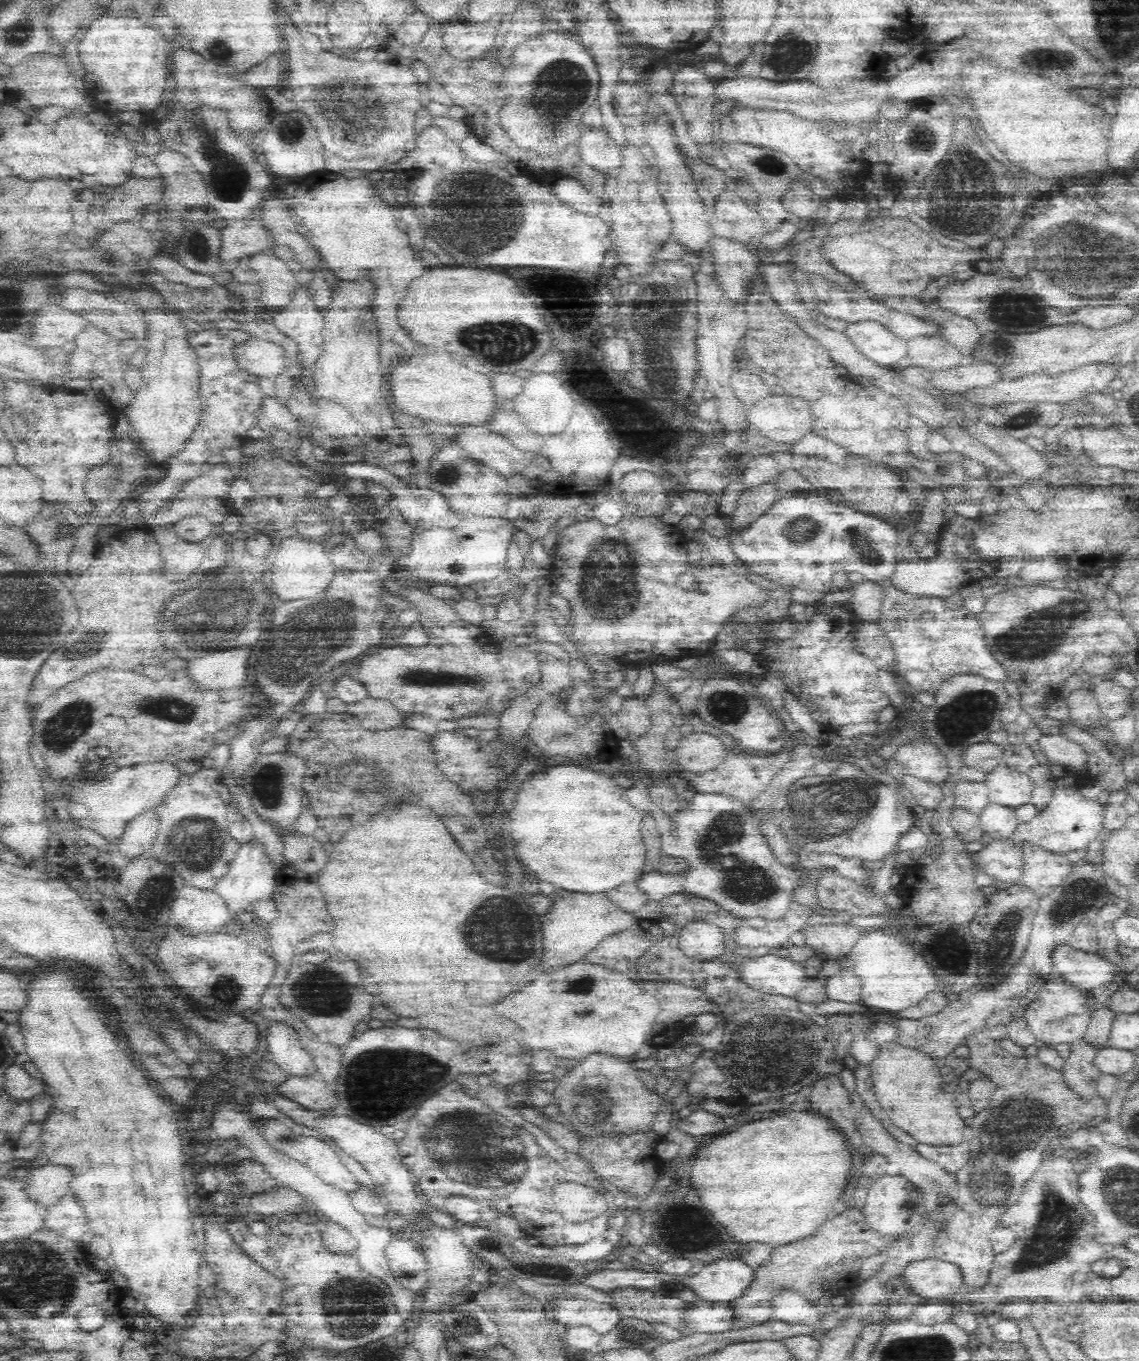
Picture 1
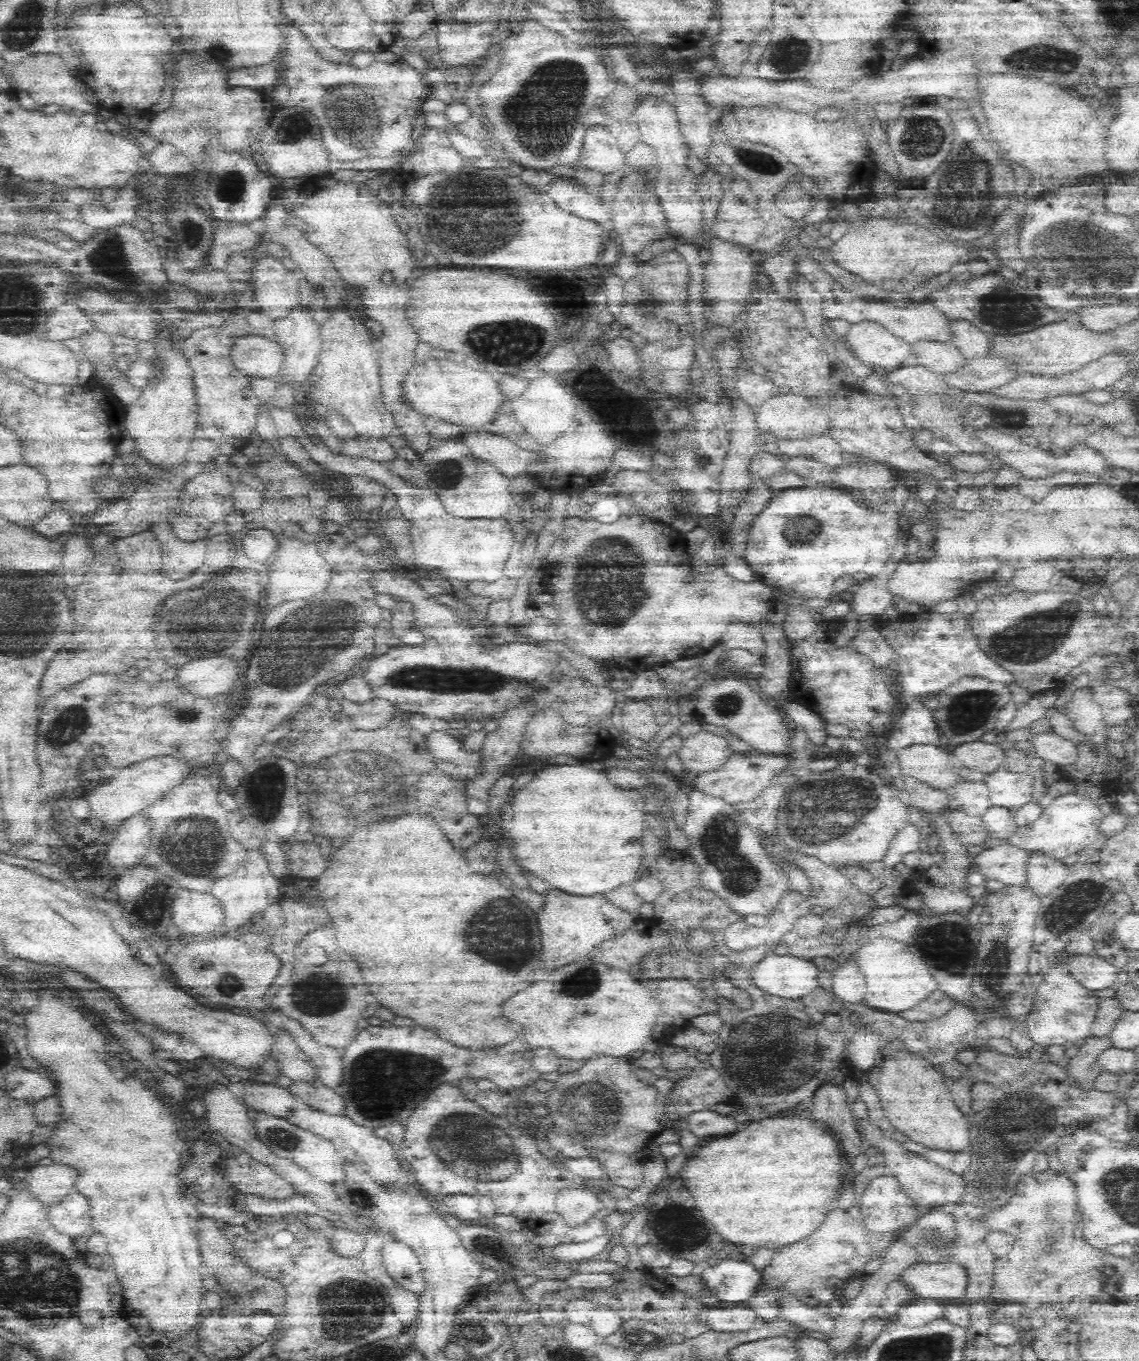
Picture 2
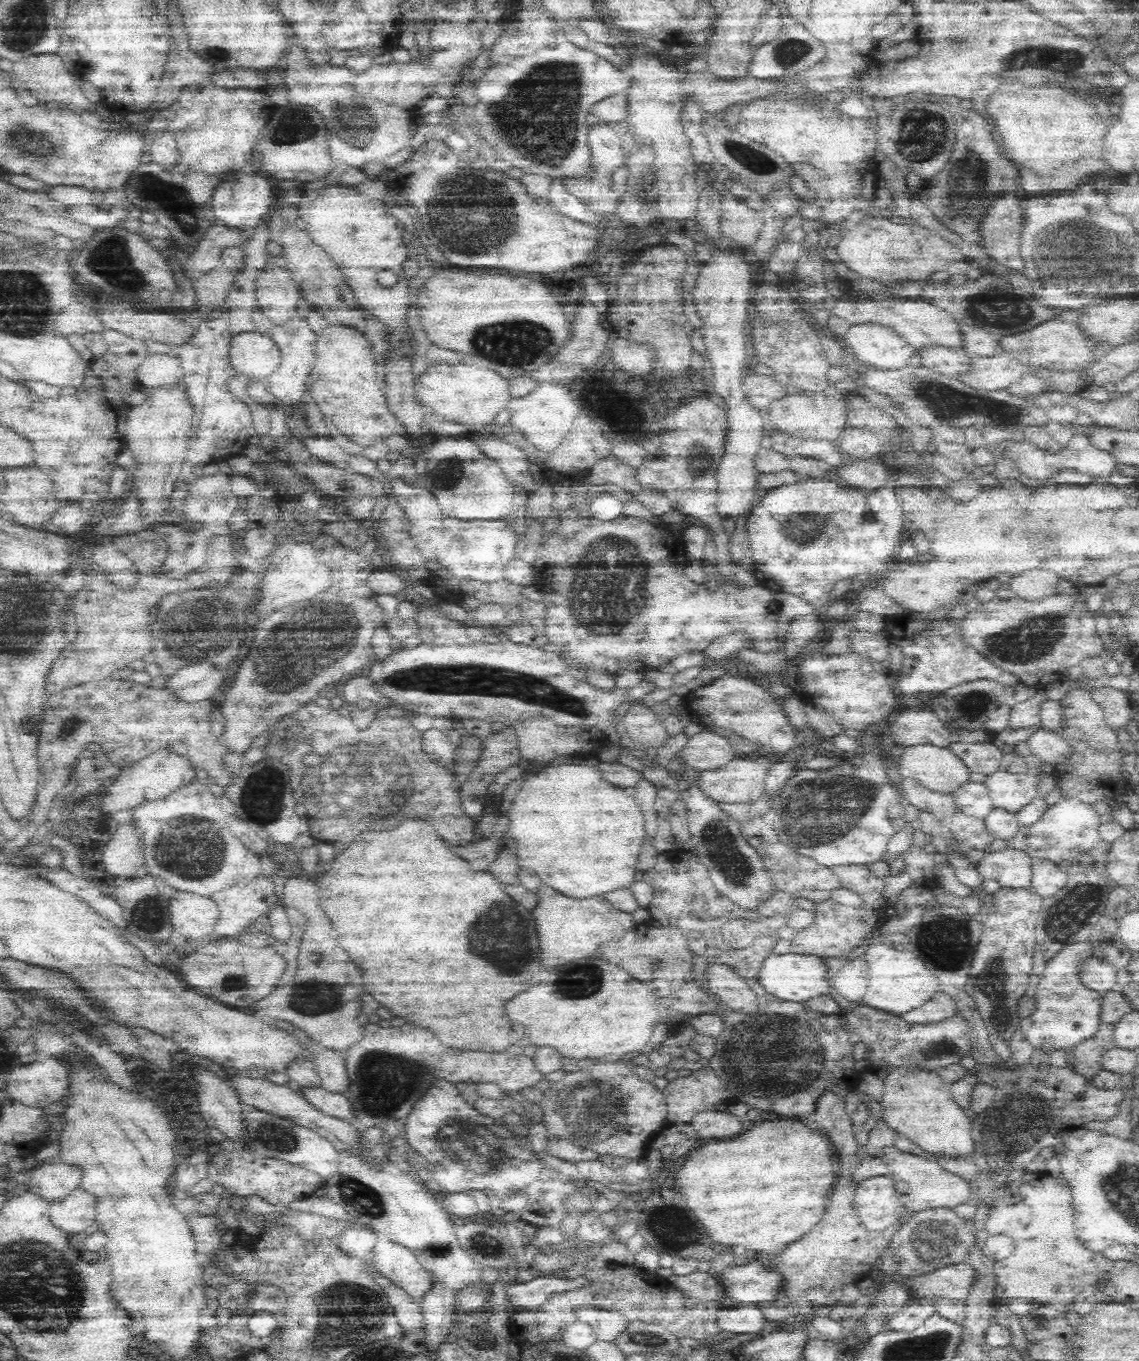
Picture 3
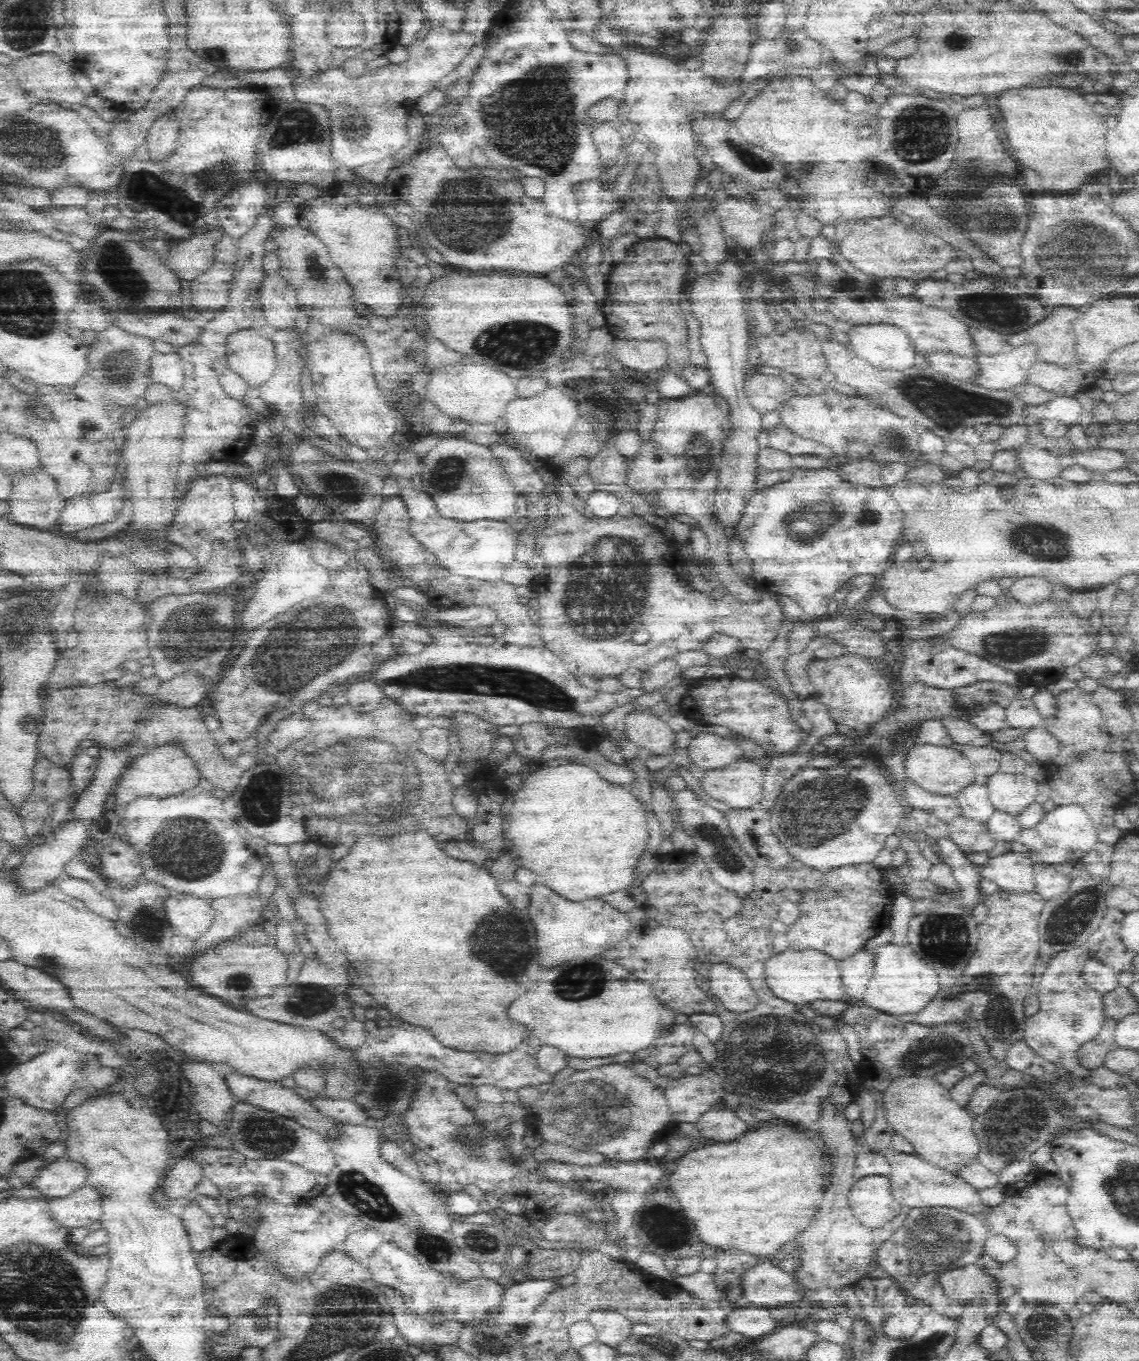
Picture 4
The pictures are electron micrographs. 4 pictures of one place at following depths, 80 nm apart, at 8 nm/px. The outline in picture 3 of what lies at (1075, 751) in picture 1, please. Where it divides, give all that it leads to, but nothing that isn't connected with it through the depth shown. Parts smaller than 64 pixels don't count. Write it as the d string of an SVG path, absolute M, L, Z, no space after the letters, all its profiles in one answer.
M1044 728L1030 735L1026 744L1035 757L1038 757L1044 764L1053 766L1060 766L1072 754L1070 743L1062 735Z

